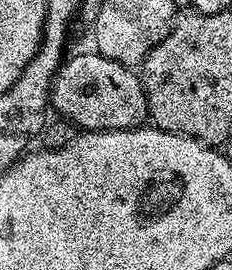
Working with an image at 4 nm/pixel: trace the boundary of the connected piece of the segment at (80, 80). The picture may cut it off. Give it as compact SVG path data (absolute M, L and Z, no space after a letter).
M95 50L81 56L69 55L65 59L52 83L50 104L57 117L68 120L77 129L90 132L139 128L148 120L148 103L141 77L133 69Z

